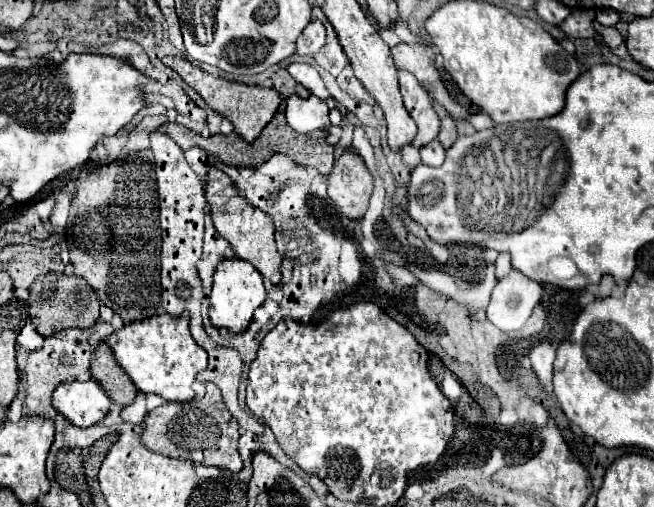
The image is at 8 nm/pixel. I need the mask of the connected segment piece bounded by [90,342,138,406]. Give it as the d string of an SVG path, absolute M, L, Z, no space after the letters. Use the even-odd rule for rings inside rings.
M100 342L98 348L94 350L90 372L92 378L108 390L108 396L112 398L114 404L128 406L136 398L138 394L136 386L132 386L128 374L122 370L122 366L118 366L112 348L108 348L106 342Z

